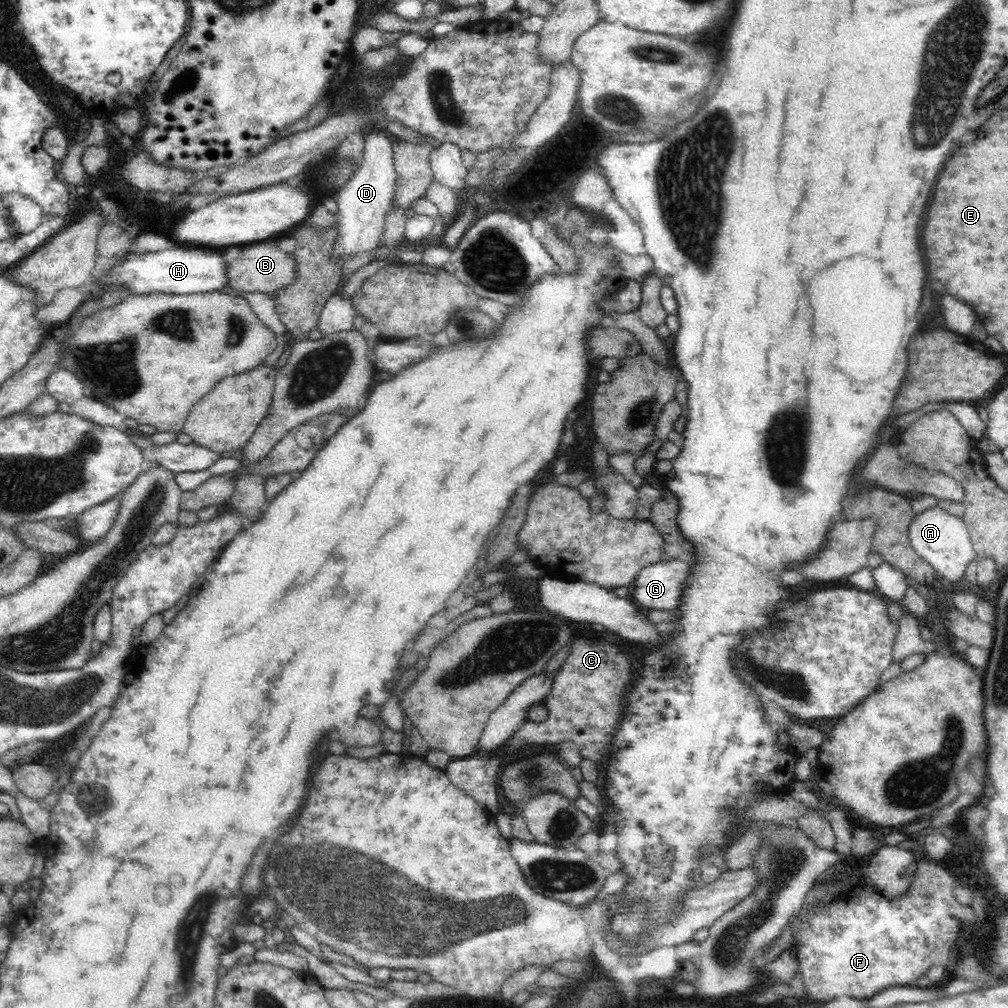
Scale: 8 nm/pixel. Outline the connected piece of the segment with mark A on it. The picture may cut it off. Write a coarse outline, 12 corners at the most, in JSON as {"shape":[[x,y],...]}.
{"shape":[[936,505],[916,515],[908,538],[948,582],[977,560],[964,517]]}

